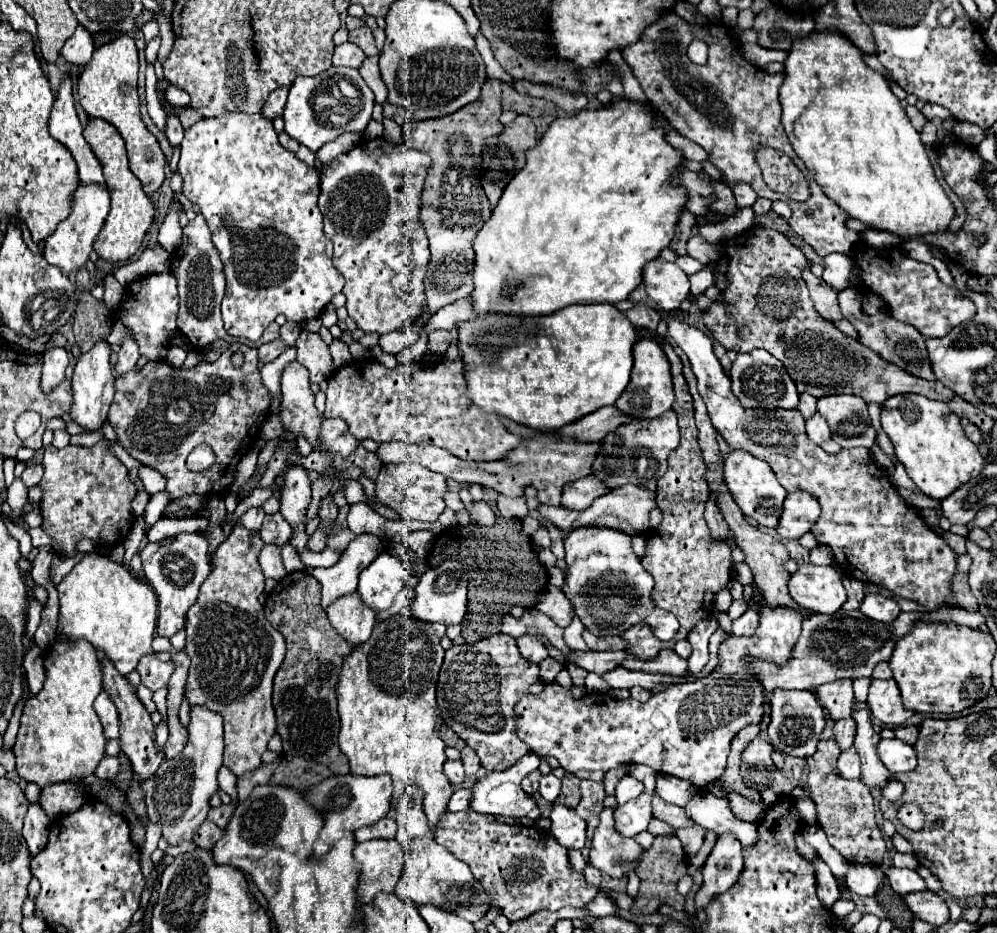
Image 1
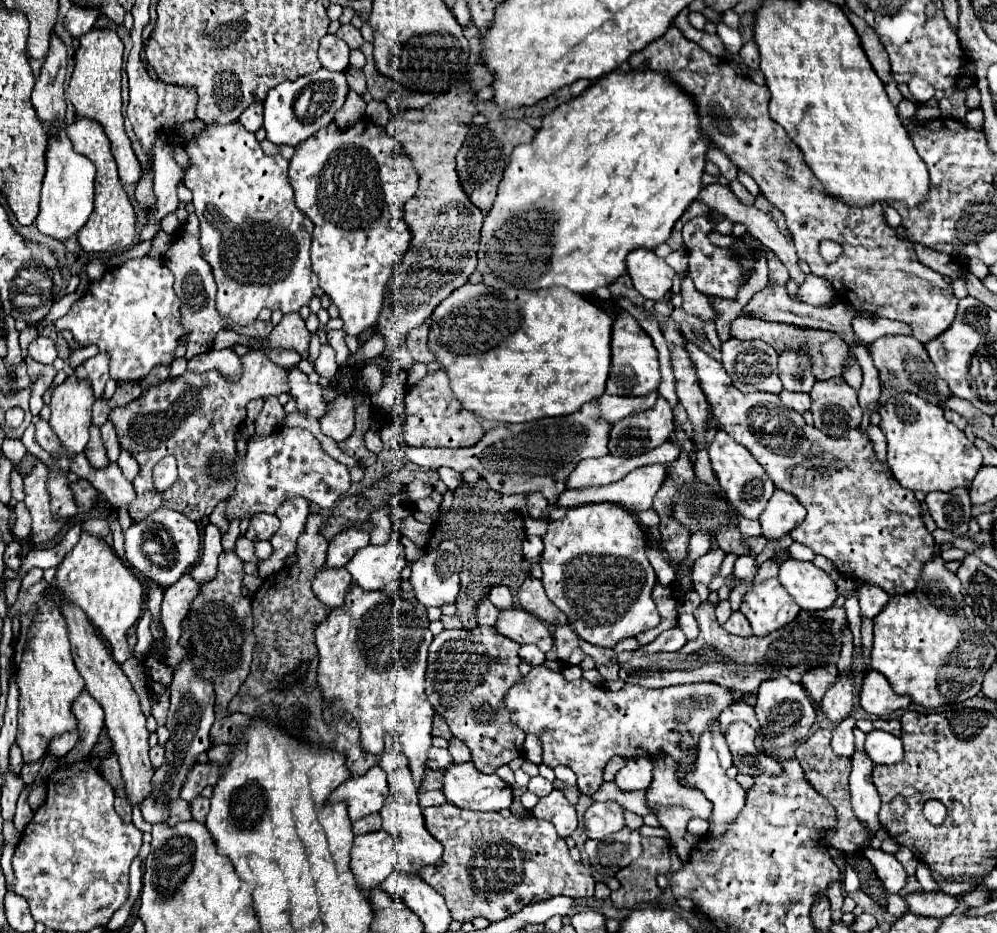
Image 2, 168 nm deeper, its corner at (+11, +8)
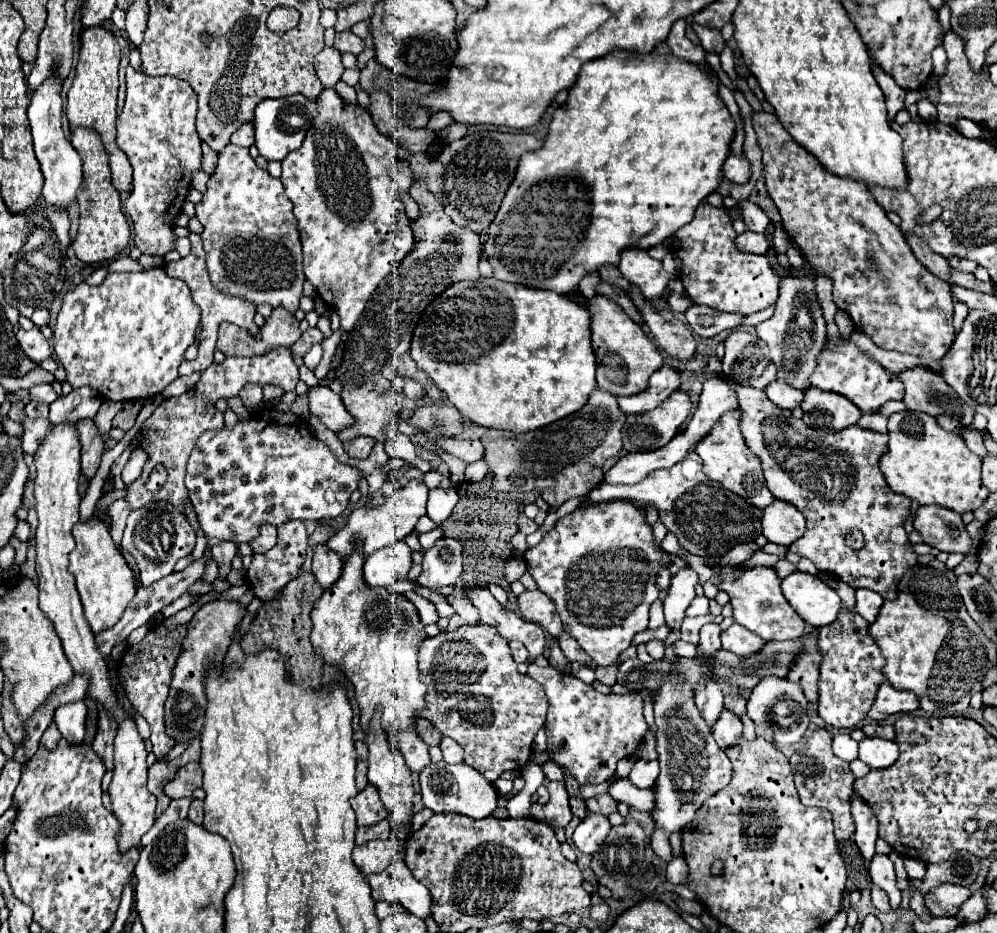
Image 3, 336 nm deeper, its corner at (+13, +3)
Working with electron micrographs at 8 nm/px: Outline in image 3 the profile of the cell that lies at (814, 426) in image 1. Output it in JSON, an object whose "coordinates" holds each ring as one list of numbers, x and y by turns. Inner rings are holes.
{"coordinates":[[781,379,771,381,765,387,765,391,767,391,767,397,781,409,793,409,803,401,803,391,791,387,787,381,781,381]]}

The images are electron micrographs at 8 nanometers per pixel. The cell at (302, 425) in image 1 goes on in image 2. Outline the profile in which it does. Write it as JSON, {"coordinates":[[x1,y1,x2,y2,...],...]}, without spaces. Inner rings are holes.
{"coordinates":[[297,366,287,368,287,382,289,382,289,396,295,398,297,410,309,418,321,418,327,410,327,402,323,400,321,386,309,384,307,374,303,374]]}

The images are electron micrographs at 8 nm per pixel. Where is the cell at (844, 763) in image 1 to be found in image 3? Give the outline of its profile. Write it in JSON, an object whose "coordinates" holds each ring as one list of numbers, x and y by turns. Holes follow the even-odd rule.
{"coordinates":[[837,733,837,735,833,737,833,753,835,753,839,759,851,763,851,761,857,759,857,741,851,739,849,733]]}

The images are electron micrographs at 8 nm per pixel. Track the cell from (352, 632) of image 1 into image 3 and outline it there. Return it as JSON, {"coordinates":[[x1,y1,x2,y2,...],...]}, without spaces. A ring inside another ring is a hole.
{"coordinates":[[325,543,313,547,313,575,323,589,331,587,341,575,343,559]]}

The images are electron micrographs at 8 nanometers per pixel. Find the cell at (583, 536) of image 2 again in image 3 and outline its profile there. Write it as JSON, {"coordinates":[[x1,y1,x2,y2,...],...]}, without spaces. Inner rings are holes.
{"coordinates":[[631,501,589,503,565,517,561,517,541,543,525,551,525,565,531,577,545,595,549,595,565,625,565,631,577,639,583,651,599,665,611,665,631,645,635,633,645,631,649,623,649,607,659,597,657,567,667,567,671,555,655,545,653,527,645,519,645,511]]}

